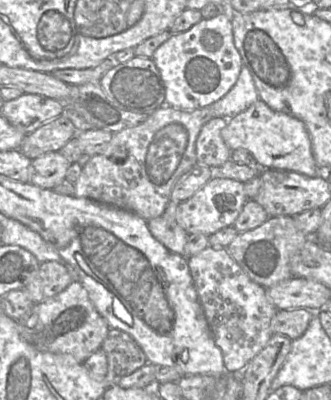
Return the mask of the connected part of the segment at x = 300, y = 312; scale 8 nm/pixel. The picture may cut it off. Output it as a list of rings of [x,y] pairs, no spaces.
[[[299,308],[278,310],[270,322],[273,335],[285,335],[297,339],[306,331],[315,312]]]

